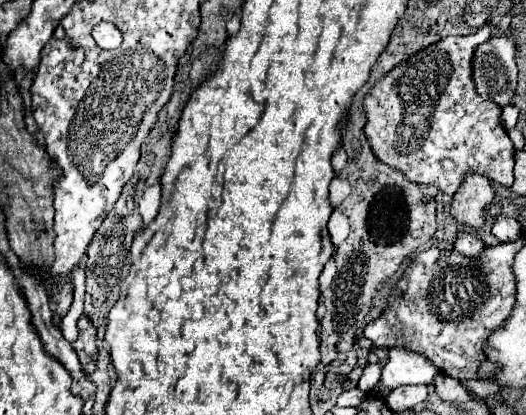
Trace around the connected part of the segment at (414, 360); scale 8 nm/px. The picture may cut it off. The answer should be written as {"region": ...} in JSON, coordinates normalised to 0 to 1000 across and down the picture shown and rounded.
{"region":[[[741,843],[741,867],[726,887],[726,911],[722,920],[734,935],[753,935],[764,925],[825,925],[825,901],[833,892],[817,877],[817,867],[776,848],[776,843]]]}

